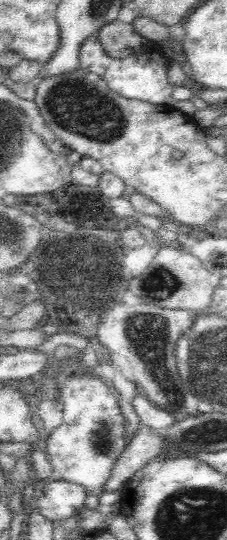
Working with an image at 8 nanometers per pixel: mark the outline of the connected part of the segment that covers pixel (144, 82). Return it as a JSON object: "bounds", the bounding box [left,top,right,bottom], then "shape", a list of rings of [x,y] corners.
{"bounds":[80,34,175,105],"shape":[[[92,34],[89,38],[80,52],[80,70],[102,78],[112,91],[126,99],[145,101],[154,105],[175,105],[171,96],[174,86],[168,82],[166,74],[169,60],[160,50],[146,50],[124,59],[116,59],[106,53],[97,34]]]}

